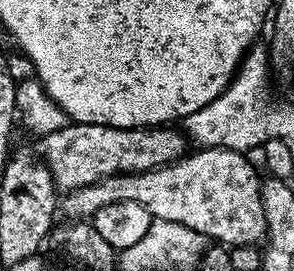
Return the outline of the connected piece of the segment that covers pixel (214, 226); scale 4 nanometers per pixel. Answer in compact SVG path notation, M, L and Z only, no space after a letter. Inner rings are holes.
M199 148L188 153L177 162L170 162L168 166L157 166L154 170L146 170L140 174L125 174L114 178L104 178L103 181L86 186L84 190L73 190L62 199L61 210L67 213L71 220L87 220L105 204L114 202L132 202L141 204L141 208L148 210L152 219L160 218L170 222L185 224L185 228L193 228L193 232L203 234L209 240L222 244L228 248L233 246L259 246L267 237L265 224L265 208L261 204L260 175L255 175L254 166L238 150L224 150L222 148Z

